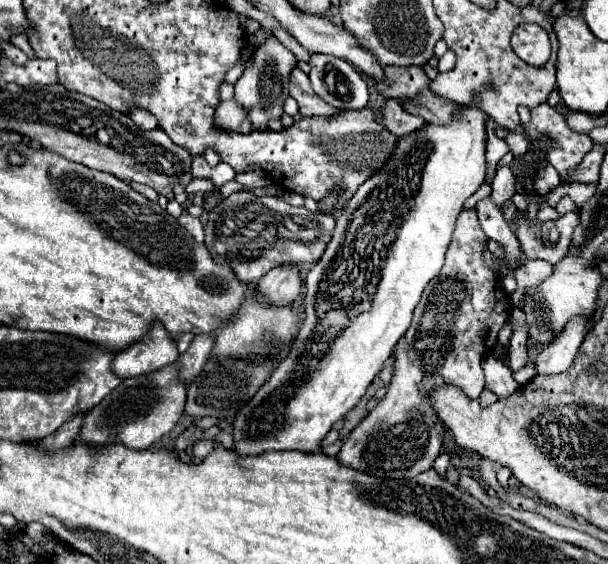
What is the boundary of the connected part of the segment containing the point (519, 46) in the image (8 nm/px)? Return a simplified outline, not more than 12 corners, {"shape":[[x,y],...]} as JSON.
{"shape":[[538,24],[512,34],[512,50],[530,66],[550,58],[550,40]]}

